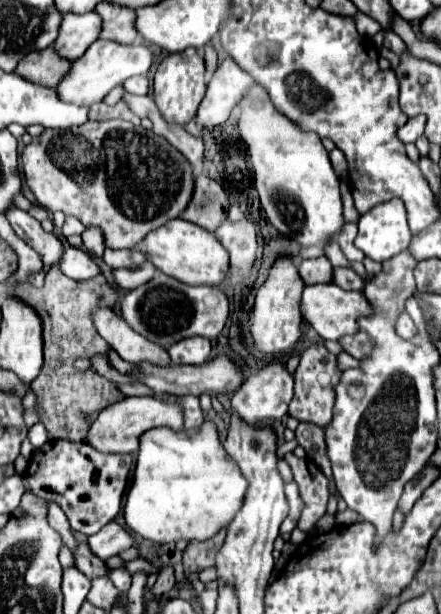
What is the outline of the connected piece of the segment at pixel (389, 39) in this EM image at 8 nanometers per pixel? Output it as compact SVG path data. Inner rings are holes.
M391 30L387 32L383 46L385 46L385 48L389 48L389 50L393 50L393 52L395 52L395 54L399 54L399 56L401 56L401 52L407 48L407 46L405 46L405 42L403 42L395 32L391 32Z

